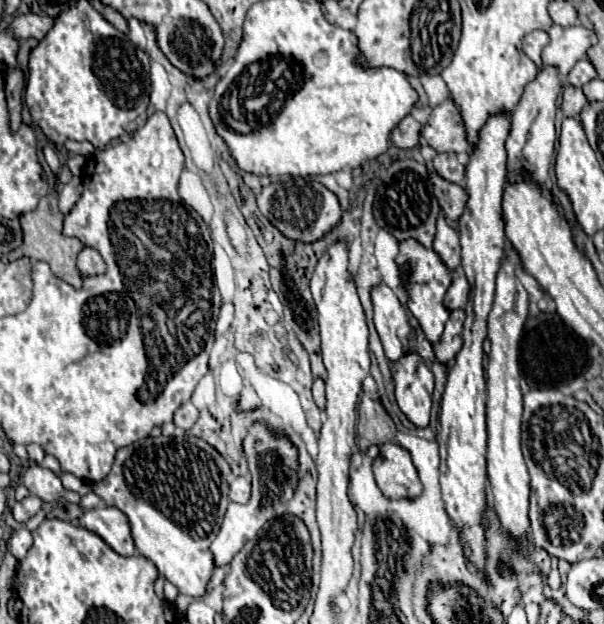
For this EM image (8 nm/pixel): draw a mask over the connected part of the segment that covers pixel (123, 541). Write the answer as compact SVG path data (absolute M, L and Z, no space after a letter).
M103 500L102 505L84 511L78 519L78 525L102 537L118 555L136 553L126 515L122 515L122 511L118 511L116 507L108 507Z

